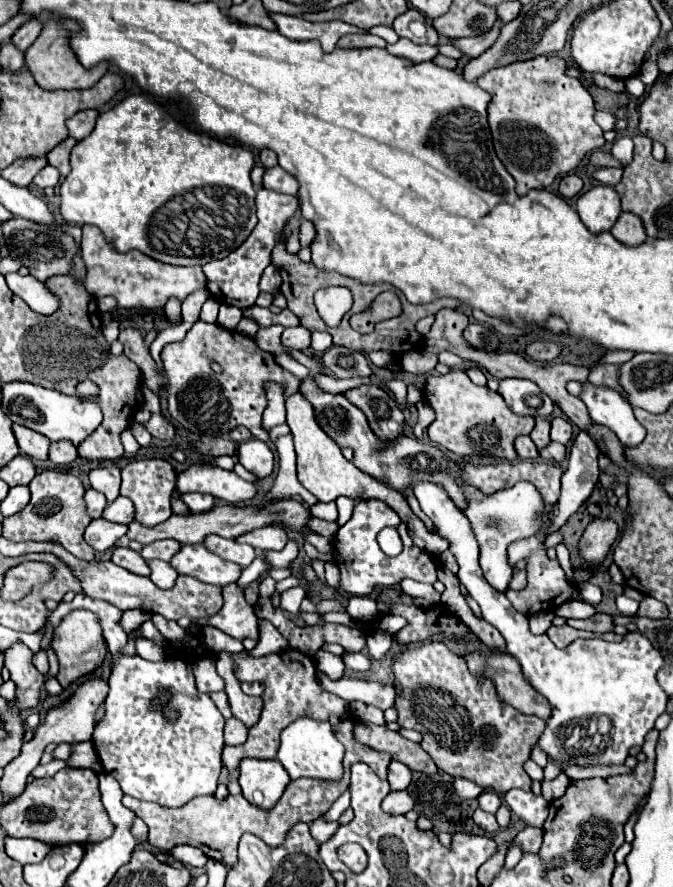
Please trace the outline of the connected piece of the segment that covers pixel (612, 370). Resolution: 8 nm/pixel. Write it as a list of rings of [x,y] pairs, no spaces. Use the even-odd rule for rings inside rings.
[[[597,364],[595,368],[591,368],[589,382],[595,384],[595,386],[609,386],[609,388],[615,388],[617,392],[623,394],[623,398],[627,396],[627,392],[623,392],[623,386],[619,384],[619,366]]]

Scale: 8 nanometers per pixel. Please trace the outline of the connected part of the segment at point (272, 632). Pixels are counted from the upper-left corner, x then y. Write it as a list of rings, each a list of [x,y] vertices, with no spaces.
[[[258,618],[259,630],[261,630],[261,640],[257,642],[257,646],[253,650],[249,650],[249,656],[265,656],[267,650],[271,652],[283,652],[289,648],[287,638],[265,618]]]

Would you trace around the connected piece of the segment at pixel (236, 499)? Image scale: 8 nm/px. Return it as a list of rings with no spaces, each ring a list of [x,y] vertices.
[[[195,462],[177,478],[177,496],[183,496],[181,492],[209,493],[232,505],[245,502],[255,490],[253,482],[243,482],[235,472],[209,462]]]

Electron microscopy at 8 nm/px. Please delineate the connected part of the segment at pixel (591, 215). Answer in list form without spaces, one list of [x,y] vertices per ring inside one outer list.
[[[603,184],[593,186],[589,192],[581,194],[575,208],[577,214],[581,216],[581,222],[593,234],[609,230],[621,214],[619,194],[611,186],[603,186]]]

